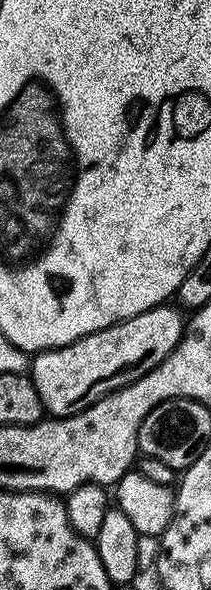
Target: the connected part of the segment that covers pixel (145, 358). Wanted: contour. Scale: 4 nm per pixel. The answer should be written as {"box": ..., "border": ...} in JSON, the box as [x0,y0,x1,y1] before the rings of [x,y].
{"box":[29,306,185,417],"border":[[[171,306],[154,307],[64,347],[38,352],[30,360],[29,374],[43,402],[44,412],[51,417],[78,415],[99,399],[145,377],[145,373],[161,365],[181,341],[185,326],[184,312],[178,306]]]}

